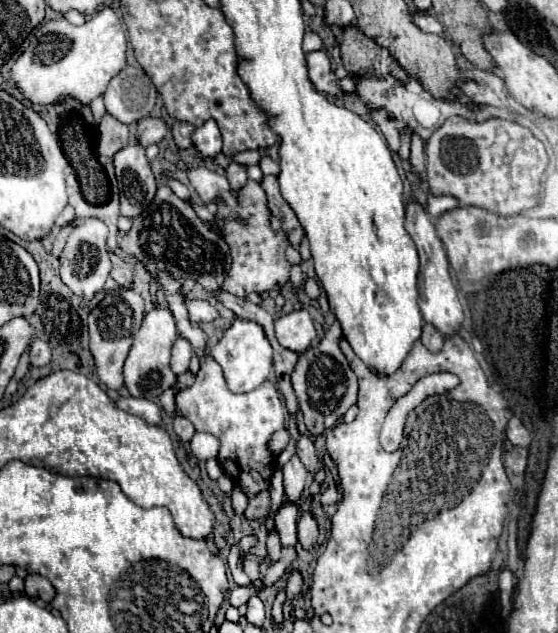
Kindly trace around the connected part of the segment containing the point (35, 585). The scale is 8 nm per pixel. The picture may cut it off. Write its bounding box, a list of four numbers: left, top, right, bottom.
[25,575,55,603]

